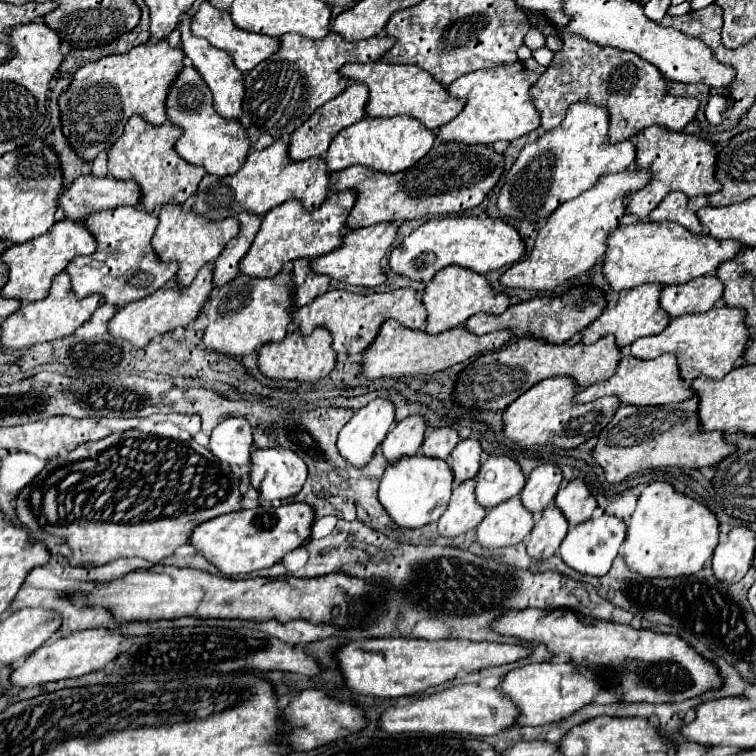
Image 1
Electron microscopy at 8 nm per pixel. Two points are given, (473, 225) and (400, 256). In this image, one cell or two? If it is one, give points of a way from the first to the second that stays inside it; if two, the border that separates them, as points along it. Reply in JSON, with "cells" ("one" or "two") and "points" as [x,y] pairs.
{"cells":"one","points":[[434,236]]}

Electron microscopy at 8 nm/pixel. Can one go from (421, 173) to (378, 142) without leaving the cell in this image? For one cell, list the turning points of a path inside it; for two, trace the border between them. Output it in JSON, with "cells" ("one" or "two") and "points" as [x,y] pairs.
{"cells":"two","points":[[331,173],[345,170],[356,164],[385,173],[403,172],[415,166],[416,162],[419,162],[428,154],[435,143]]}

